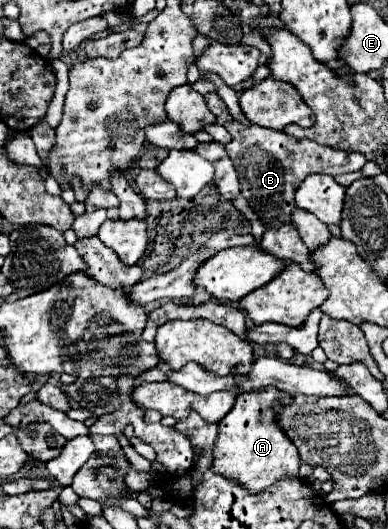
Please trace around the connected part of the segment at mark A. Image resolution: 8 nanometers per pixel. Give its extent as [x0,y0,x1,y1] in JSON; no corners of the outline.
[212,387,300,493]

